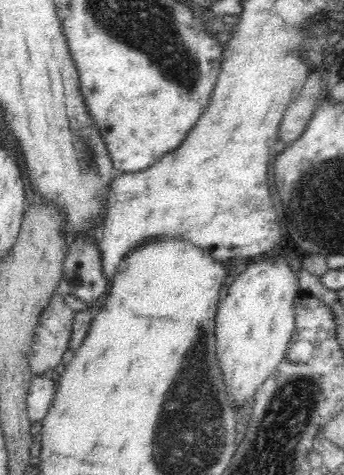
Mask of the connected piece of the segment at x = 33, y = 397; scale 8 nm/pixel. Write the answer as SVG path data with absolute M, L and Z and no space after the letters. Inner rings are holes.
M50 374L33 375L26 399L28 416L32 422L42 421L56 394L56 381Z

